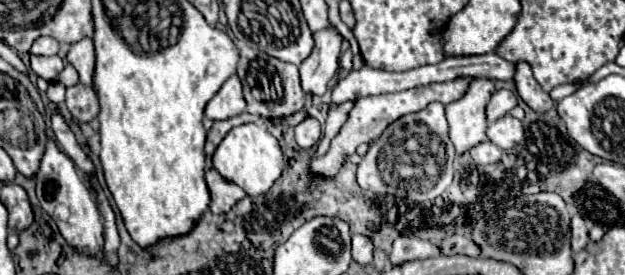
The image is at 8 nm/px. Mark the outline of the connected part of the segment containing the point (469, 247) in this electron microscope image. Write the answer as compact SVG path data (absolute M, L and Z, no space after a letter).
M451 234L451 236L443 238L443 240L439 242L439 248L441 248L441 252L447 254L447 256L451 256L451 254L465 254L465 256L471 256L471 258L481 256L479 246L477 246L471 238L461 236L461 234Z

